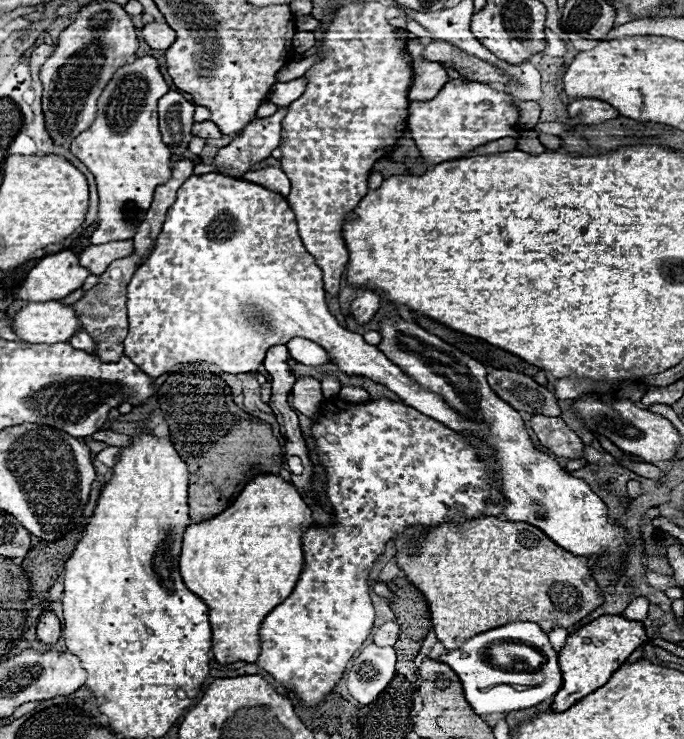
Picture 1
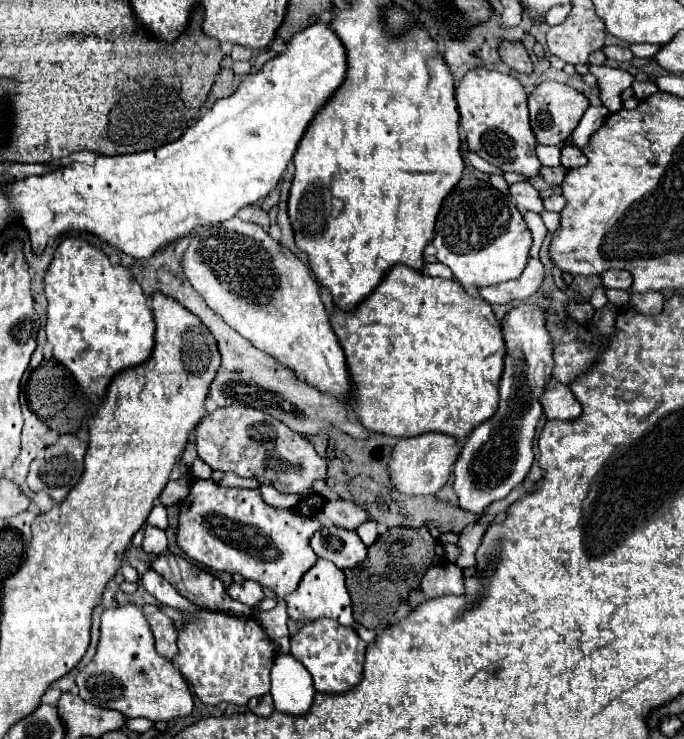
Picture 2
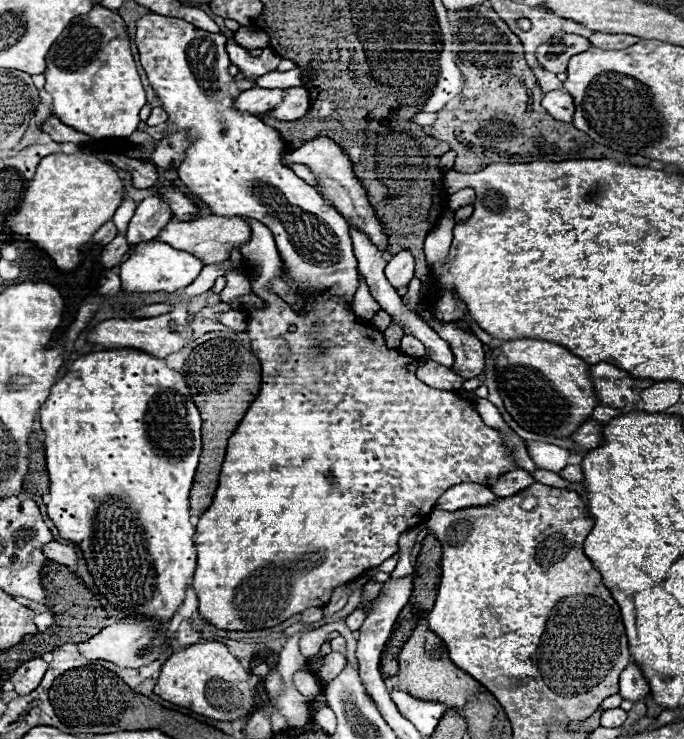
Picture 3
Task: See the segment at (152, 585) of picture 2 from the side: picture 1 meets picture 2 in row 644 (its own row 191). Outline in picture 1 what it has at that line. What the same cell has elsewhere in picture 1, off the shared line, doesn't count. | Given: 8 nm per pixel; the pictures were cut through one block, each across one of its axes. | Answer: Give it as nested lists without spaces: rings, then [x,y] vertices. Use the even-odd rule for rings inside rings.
[[[208,172],[200,176],[194,174],[182,184],[176,202],[166,214],[154,252],[134,272],[128,284],[128,322],[130,330],[124,340],[124,354],[152,378],[172,372],[178,364],[192,362],[214,364],[226,374],[258,372],[270,346],[286,344],[300,336],[320,344],[344,374],[364,376],[386,384],[404,404],[446,424],[448,428],[476,438],[490,434],[490,426],[486,422],[464,418],[460,412],[450,408],[440,394],[422,388],[404,370],[392,364],[376,346],[366,344],[360,334],[338,324],[324,300],[322,270],[314,264],[314,256],[304,248],[298,236],[294,212],[290,210],[286,198],[240,178]]]

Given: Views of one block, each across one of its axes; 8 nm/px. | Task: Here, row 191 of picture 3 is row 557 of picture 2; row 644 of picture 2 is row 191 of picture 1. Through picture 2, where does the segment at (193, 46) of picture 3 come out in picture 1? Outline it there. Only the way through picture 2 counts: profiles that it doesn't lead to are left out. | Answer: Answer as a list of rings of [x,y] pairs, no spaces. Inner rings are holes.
[[[268,166],[268,168],[262,168],[262,170],[254,170],[254,172],[250,170],[242,178],[248,180],[248,182],[254,182],[254,184],[260,184],[260,186],[264,186],[268,190],[274,190],[274,192],[278,192],[282,196],[288,196],[288,192],[290,192],[290,180],[276,166]]]

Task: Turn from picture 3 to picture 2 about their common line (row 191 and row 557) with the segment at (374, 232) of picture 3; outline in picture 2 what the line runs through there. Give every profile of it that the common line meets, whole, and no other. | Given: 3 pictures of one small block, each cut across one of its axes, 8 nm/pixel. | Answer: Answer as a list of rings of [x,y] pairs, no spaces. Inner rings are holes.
[[[324,526],[314,532],[310,546],[320,558],[334,562],[338,568],[354,568],[366,558],[366,546],[354,530],[344,530],[338,526]]]

